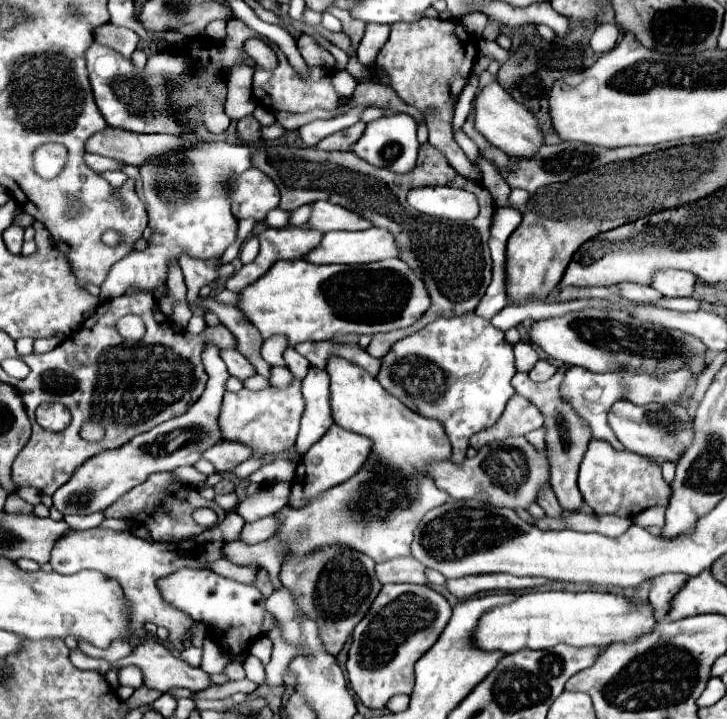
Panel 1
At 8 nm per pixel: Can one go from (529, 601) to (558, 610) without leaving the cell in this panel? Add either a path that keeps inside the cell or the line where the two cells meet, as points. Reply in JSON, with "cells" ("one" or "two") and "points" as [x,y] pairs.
{"cells":"one","points":[[544,607]]}

